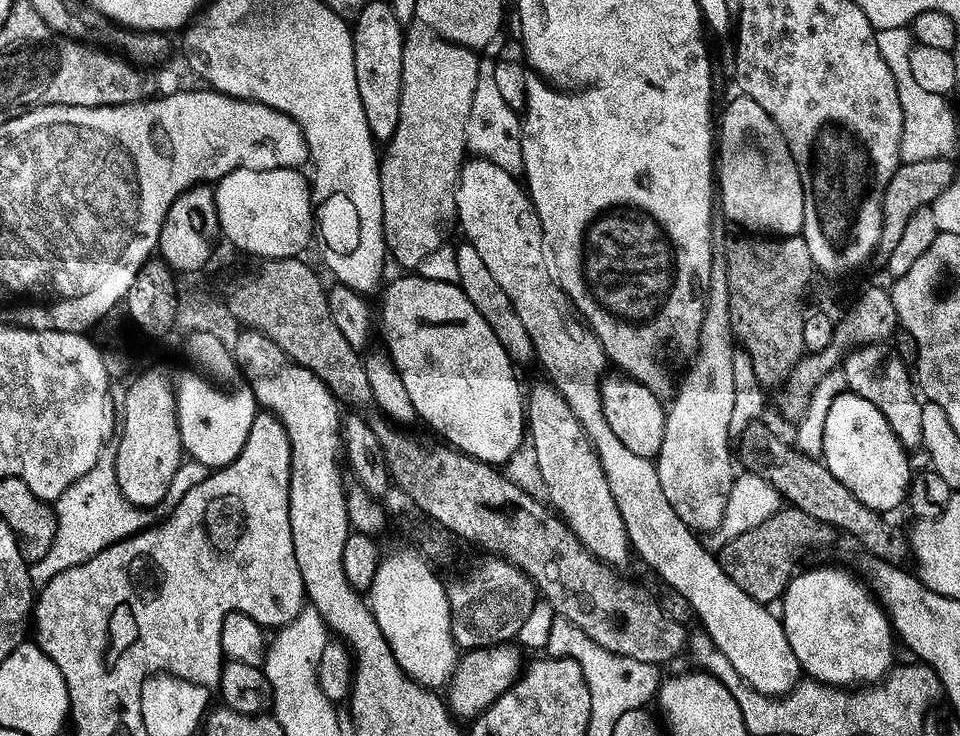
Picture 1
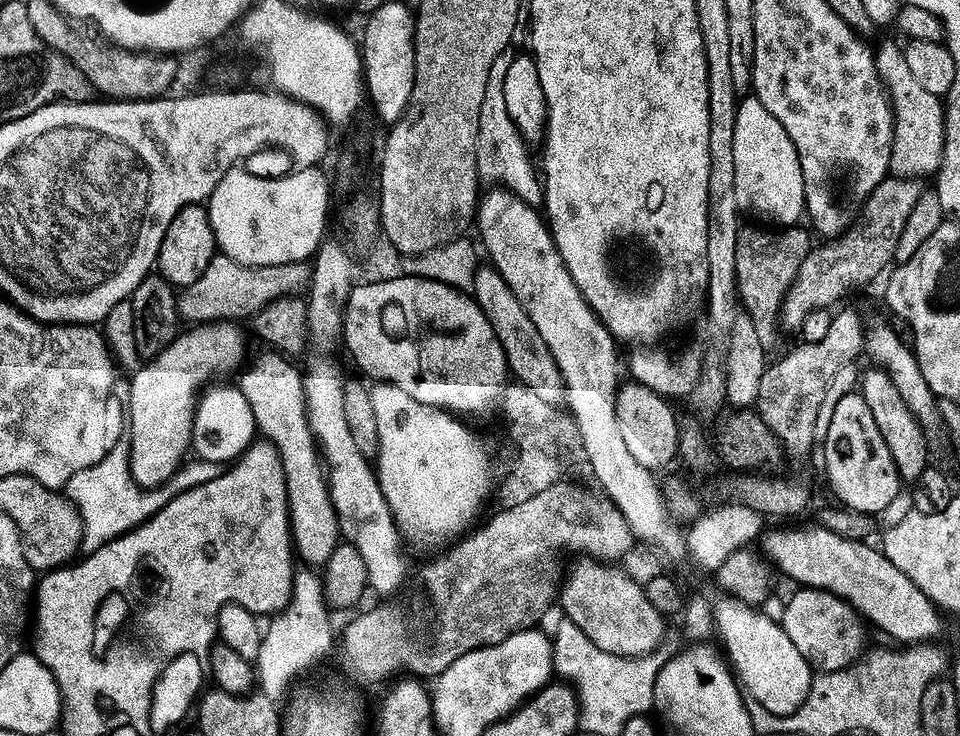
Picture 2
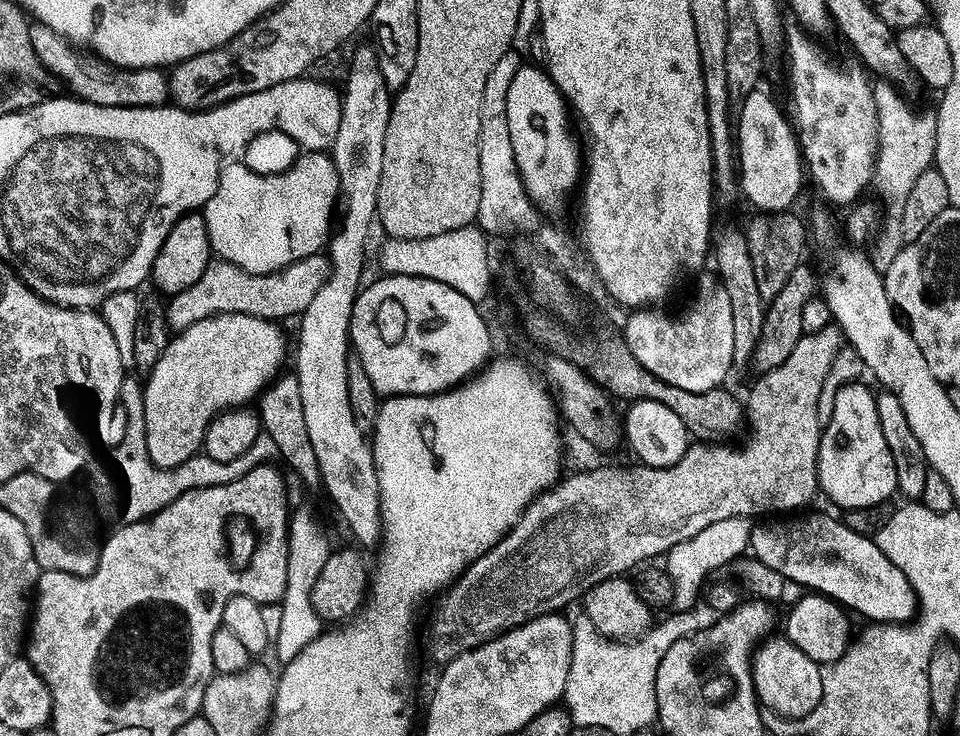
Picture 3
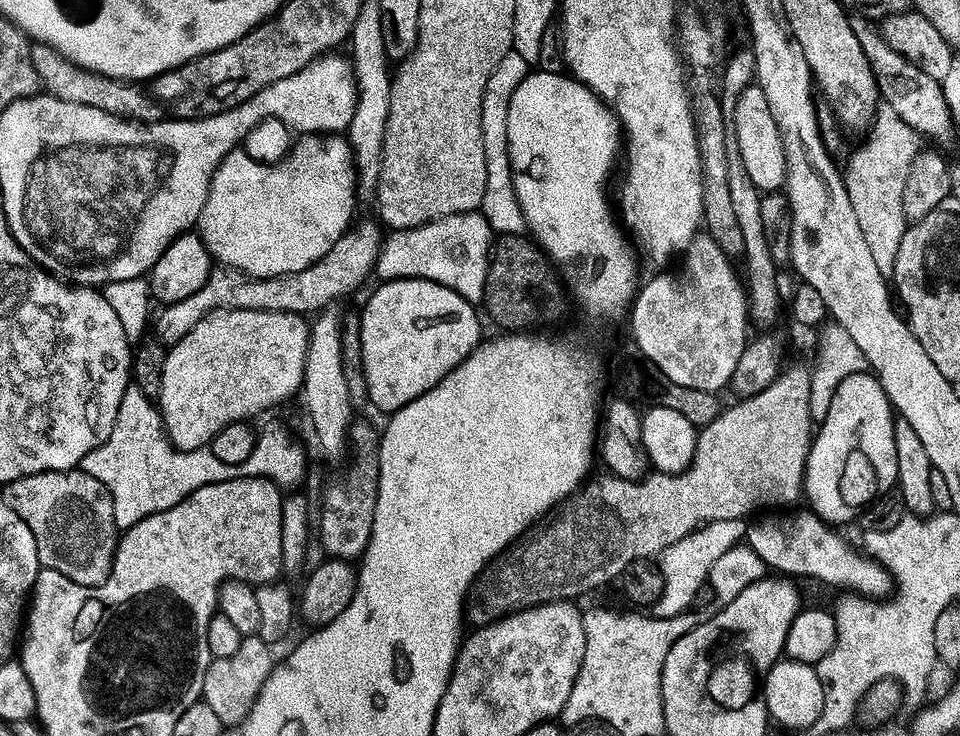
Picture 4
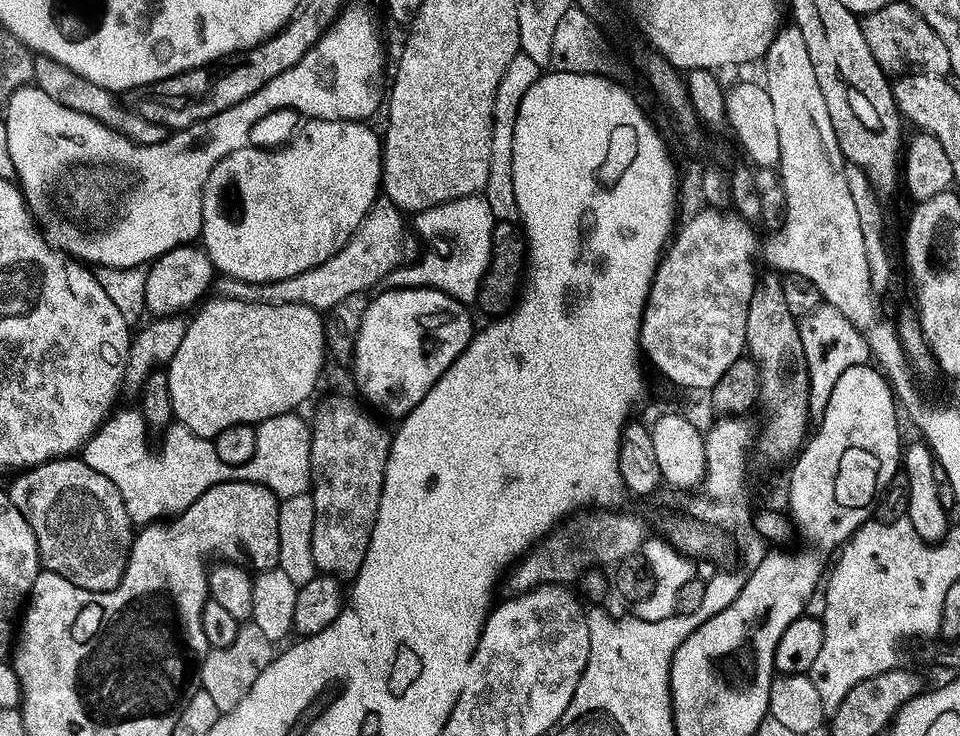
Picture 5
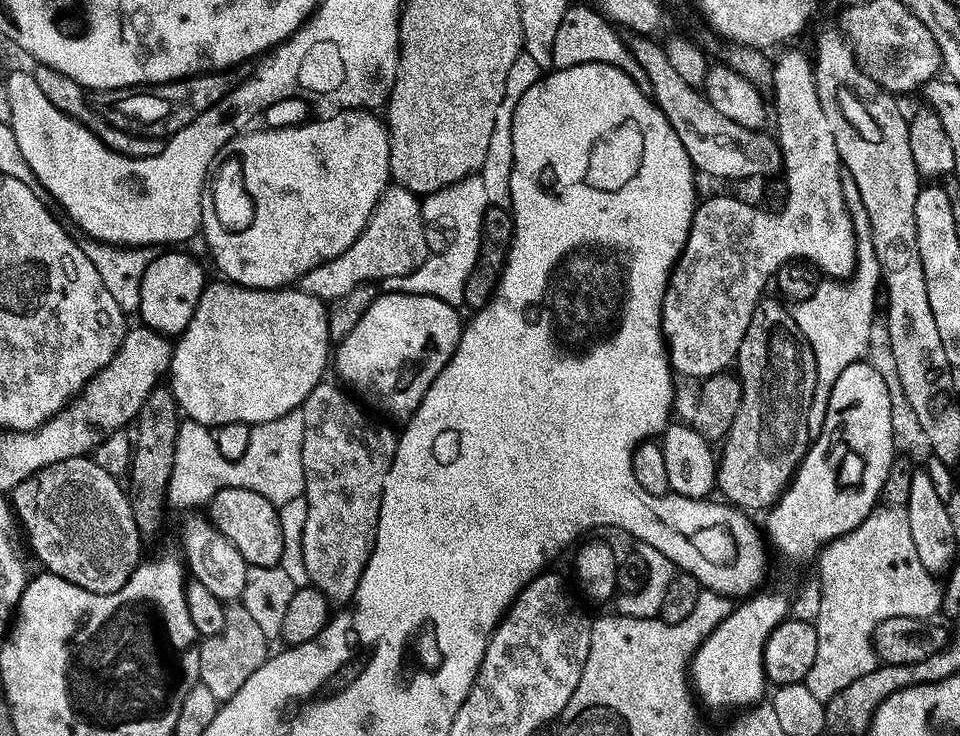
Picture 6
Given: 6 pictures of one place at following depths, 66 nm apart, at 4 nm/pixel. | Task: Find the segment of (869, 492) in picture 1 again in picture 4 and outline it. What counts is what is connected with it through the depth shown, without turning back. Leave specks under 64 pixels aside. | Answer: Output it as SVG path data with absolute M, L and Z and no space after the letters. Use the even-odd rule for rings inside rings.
M871 371L850 374L850 378L842 378L838 390L834 390L834 402L830 402L826 418L819 421L812 437L812 449L804 471L803 495L806 500L808 496L807 507L827 524L841 526L840 524L848 524L851 520L853 523L873 500L884 495L896 483L892 403Z

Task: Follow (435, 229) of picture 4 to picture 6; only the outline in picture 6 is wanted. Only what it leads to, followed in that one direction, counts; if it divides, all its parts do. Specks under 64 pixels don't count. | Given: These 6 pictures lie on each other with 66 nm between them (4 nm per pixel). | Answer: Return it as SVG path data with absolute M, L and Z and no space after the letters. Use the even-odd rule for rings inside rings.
M480 175L467 176L437 192L423 197L420 209L425 225L437 224L448 235L448 241L441 252L433 251L418 270L409 276L386 278L382 281L385 293L405 292L419 296L433 296L447 304L457 306L465 303L464 292L468 289L468 279L477 271L481 259L480 242L484 234L484 215L490 207L486 189Z

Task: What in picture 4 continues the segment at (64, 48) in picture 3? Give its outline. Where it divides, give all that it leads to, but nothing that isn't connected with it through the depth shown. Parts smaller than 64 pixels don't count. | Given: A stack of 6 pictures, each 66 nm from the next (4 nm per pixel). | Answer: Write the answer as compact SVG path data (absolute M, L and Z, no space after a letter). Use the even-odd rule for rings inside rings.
M32 44L32 61L38 74L43 91L62 102L74 102L78 106L94 106L94 110L106 110L106 114L117 116L123 120L137 122L155 122L161 119L162 108L151 91L144 92L139 83L126 80L115 80L97 72L86 70L74 62L70 62L58 50L45 44Z

